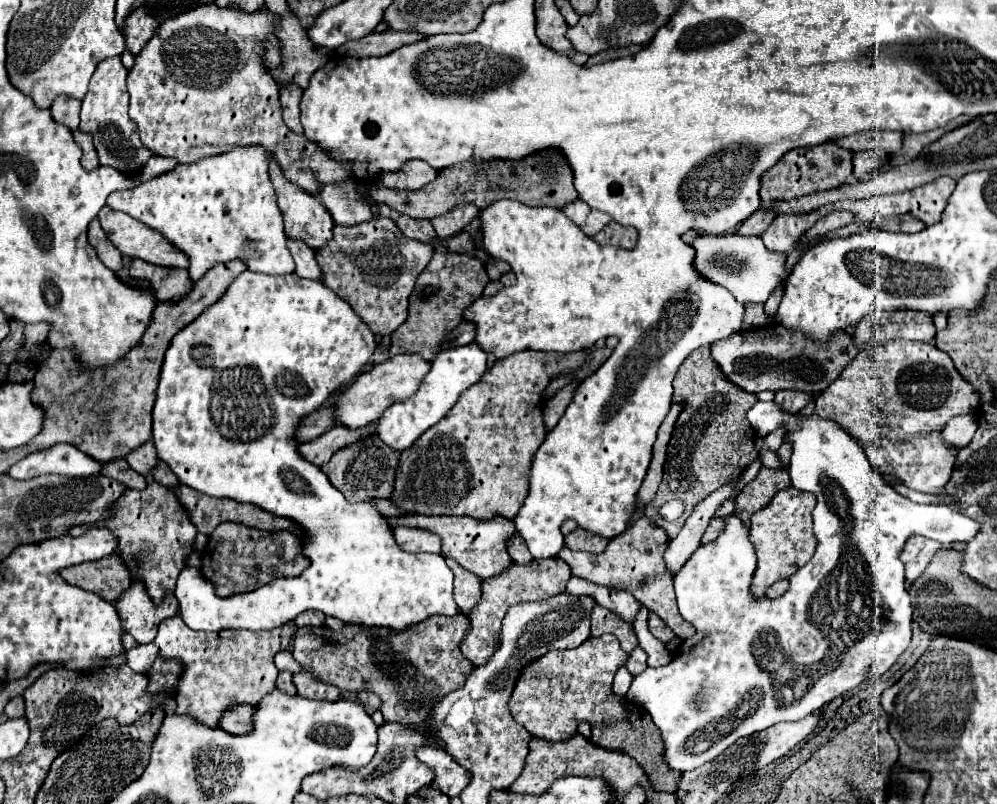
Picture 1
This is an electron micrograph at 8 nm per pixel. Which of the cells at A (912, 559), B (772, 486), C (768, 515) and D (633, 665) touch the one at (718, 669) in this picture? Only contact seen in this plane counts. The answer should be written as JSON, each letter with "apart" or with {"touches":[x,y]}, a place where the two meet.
{"A":{"touches":[903,547]},"B":{"touches":[741,517]},"C":{"touches":[812,525]},"D":{"touches":[641,672]}}

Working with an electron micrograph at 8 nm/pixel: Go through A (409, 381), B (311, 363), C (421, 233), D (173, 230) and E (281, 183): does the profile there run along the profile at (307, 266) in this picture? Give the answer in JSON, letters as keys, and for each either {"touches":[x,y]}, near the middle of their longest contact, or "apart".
{"A":"apart","B":{"touches":[306,277]},"C":"apart","D":{"touches":[290,254]},"E":{"touches":[303,241]}}

